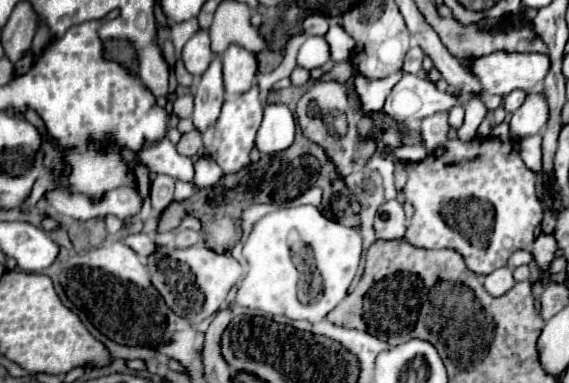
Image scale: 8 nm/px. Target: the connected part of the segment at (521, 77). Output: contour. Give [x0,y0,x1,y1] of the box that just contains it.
[463,52,549,94]

